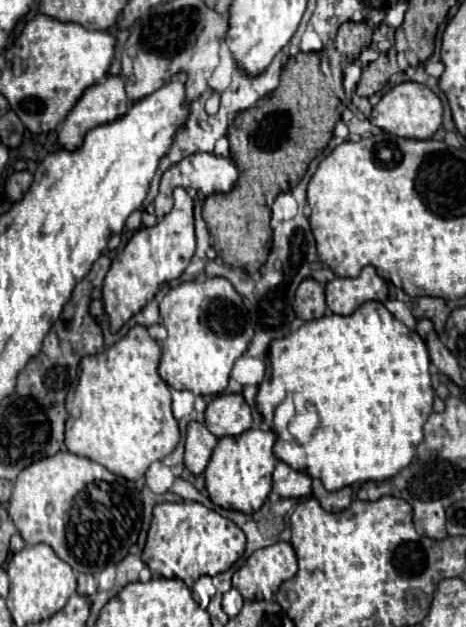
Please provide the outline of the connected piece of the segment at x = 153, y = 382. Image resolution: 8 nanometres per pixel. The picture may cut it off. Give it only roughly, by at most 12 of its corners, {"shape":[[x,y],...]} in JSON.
{"shape":[[143,325],[83,357],[65,447],[131,481],[179,443]]}

